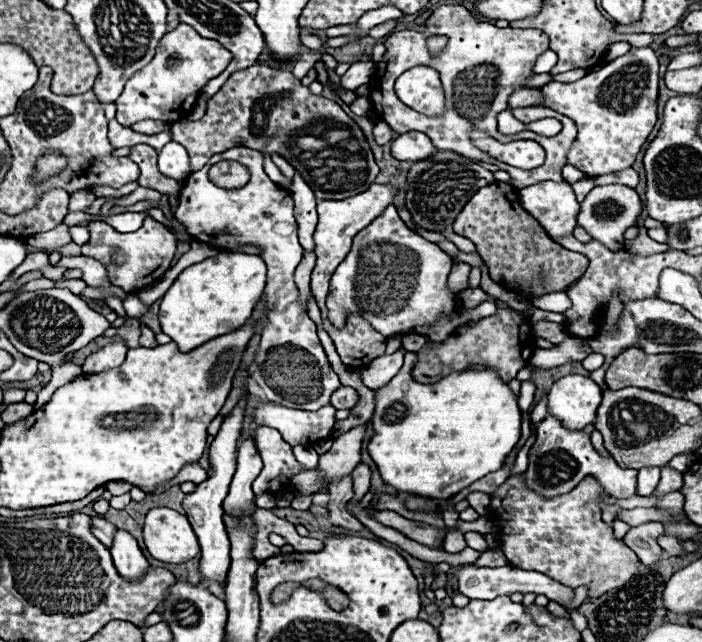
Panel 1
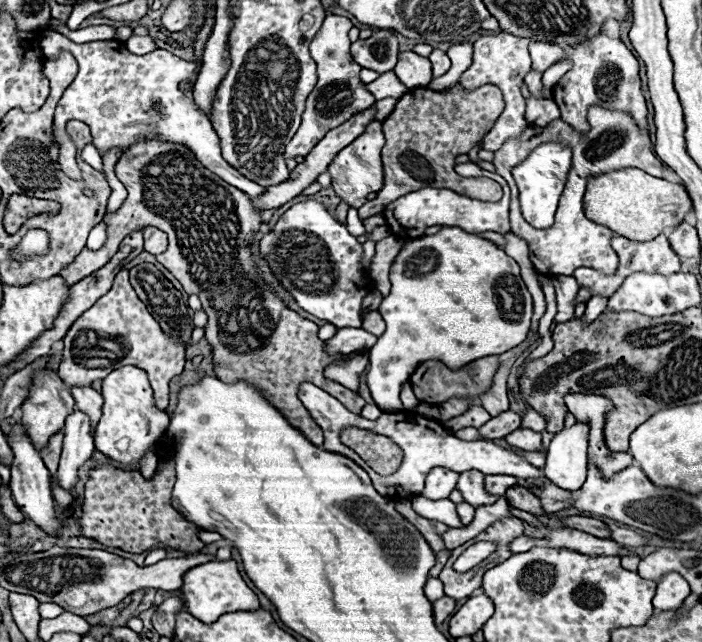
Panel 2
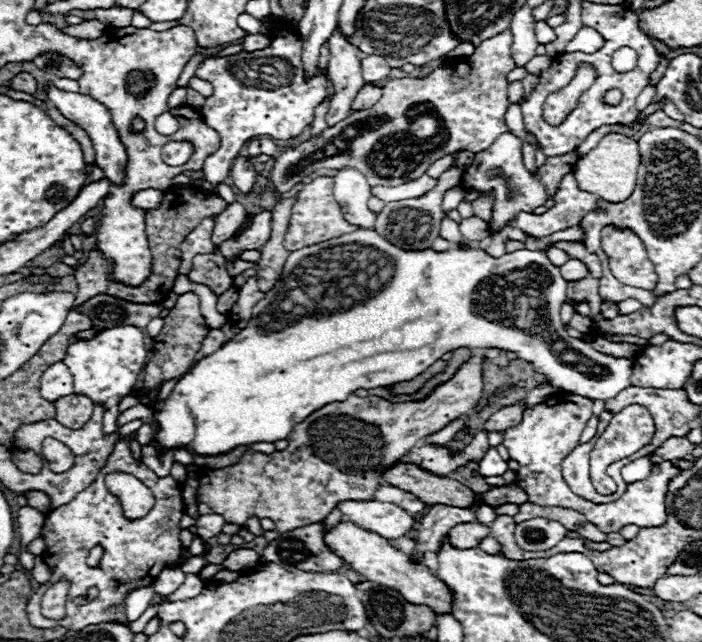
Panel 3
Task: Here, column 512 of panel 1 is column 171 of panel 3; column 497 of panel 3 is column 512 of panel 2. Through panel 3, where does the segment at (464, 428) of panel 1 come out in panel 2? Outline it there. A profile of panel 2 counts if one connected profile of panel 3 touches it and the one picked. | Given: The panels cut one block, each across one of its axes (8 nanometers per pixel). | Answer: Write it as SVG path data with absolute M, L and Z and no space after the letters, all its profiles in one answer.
M458 226L442 228L432 236L408 240L392 264L390 282L392 290L386 298L382 298L378 308L386 320L386 330L370 348L370 366L366 374L366 384L376 400L376 406L386 412L398 412L404 408L400 400L400 386L410 378L410 374L414 374L418 364L426 360L440 360L448 364L448 368L462 368L468 360L504 354L524 342L530 330L532 296L520 278L518 262L506 256L506 252L490 240L484 240L478 234L468 234Z

